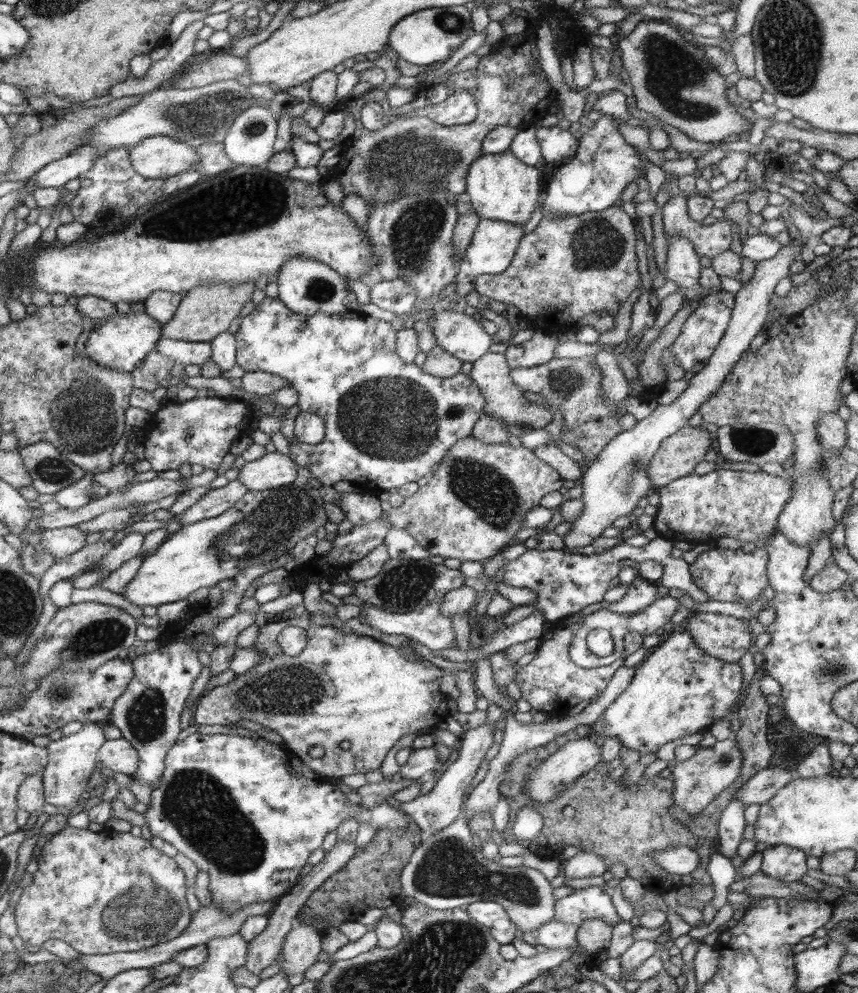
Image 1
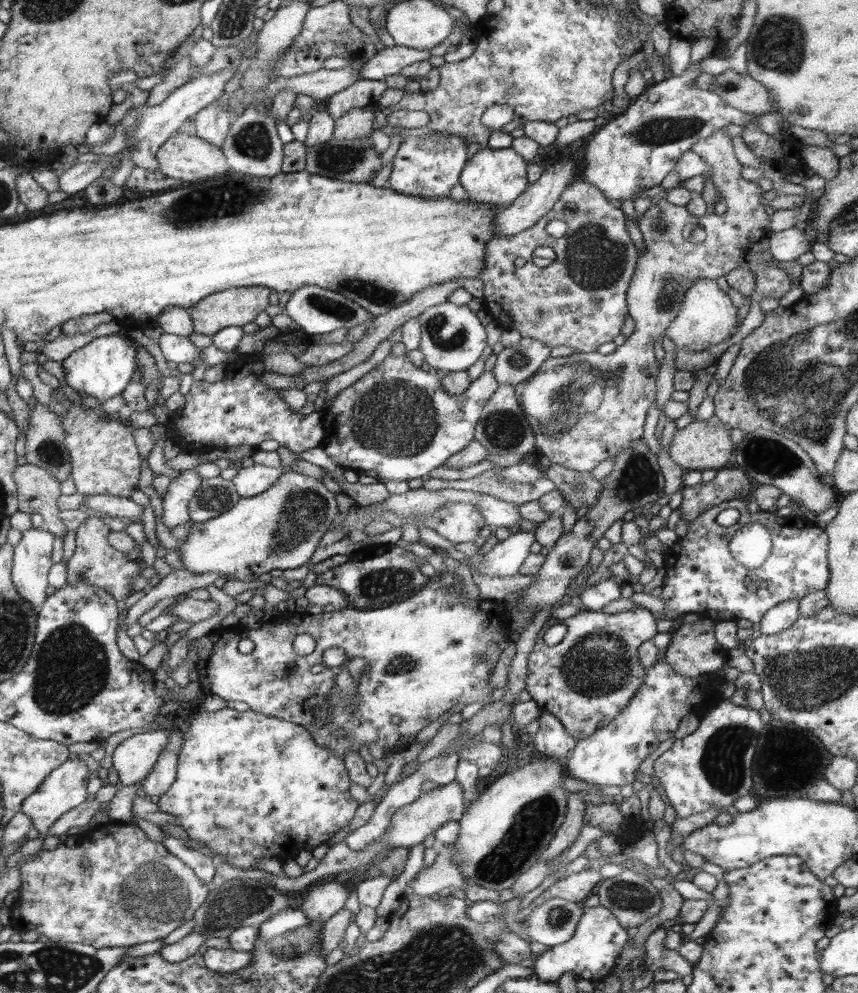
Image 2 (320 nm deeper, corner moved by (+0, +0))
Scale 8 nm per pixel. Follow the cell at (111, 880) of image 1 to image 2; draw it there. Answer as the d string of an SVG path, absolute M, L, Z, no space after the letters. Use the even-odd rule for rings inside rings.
M111 822L93 827L81 837L78 847L60 844L55 850L42 849L22 856L17 865L21 893L14 909L22 921L22 930L36 930L51 941L90 944L94 948L130 948L163 940L191 920L213 892L181 857L174 856L136 824ZM82 860L89 860L91 865L82 868Z

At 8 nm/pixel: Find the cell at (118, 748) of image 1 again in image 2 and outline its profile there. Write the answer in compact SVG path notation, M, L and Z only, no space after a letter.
M160 729L155 731L146 731L135 734L122 741L112 752L113 770L116 770L119 778L120 786L136 786L138 783L145 780L146 776L153 771L157 764L159 755L162 755L163 750L169 742L169 729Z

